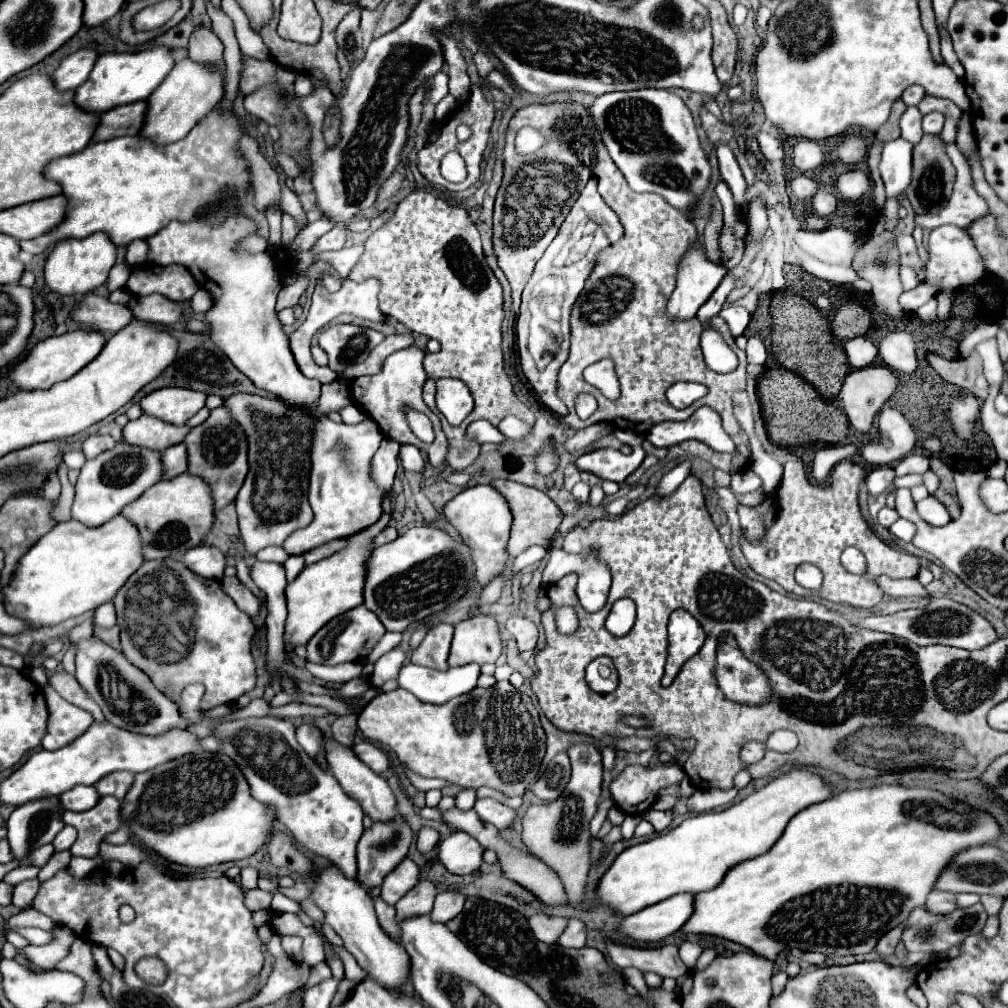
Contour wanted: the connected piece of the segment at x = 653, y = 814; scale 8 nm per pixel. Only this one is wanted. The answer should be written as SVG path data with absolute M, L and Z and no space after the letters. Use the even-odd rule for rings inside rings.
M648 810L648 812L644 814L644 820L648 820L648 822L656 828L656 832L662 832L662 830L666 830L666 828L670 826L670 822L672 822L672 812Z

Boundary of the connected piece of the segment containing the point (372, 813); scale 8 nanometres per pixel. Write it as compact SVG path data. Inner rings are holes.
M324 738L324 752L326 752L326 760L330 764L332 776L340 782L342 790L362 806L362 810L370 816L372 822L392 822L400 816L396 810L396 798L394 798L388 782L382 776L378 776L376 772L372 772L368 766L364 766L352 754L352 748L346 748L346 746L338 744L336 740Z

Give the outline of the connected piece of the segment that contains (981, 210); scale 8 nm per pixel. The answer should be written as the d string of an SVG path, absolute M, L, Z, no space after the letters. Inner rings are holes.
M944 142L944 150L948 152L948 158L956 166L958 178L954 184L954 192L944 210L940 210L940 214L916 216L916 226L920 226L922 230L934 230L942 224L958 224L966 228L988 214L986 202L978 198L976 190L972 190L972 176L968 174L966 160L964 156L960 156L962 152L958 150L958 146L954 142Z

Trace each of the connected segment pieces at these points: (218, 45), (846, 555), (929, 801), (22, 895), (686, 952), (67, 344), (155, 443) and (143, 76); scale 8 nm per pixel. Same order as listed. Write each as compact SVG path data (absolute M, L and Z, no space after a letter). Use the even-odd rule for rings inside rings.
M198 26L192 36L190 36L190 58L198 62L206 62L214 68L224 70L224 60L222 60L222 42L220 38L212 32L208 26Z
M800 460L784 464L784 476L774 496L778 506L776 522L766 530L760 542L750 544L744 534L740 536L740 546L750 568L764 578L776 580L786 592L802 596L802 588L794 582L794 570L802 562L818 564L824 574L824 584L816 594L804 594L858 608L874 608L884 598L884 592L874 582L878 574L888 574L890 578L914 578L918 574L920 560L884 544L860 514L858 490L866 476L868 474L862 466L854 462L840 462L834 468L830 484L820 486L808 482ZM778 544L780 548L776 548ZM768 550L776 550L778 556L774 560L766 558Z
M880 784L880 786L872 786L872 788L860 788L860 790L846 790L840 792L820 804L808 806L802 812L798 812L786 826L784 834L780 836L780 840L762 856L746 860L738 866L734 866L722 880L720 886L708 890L708 892L700 892L696 894L696 902L694 902L694 914L690 918L690 922L682 928L686 932L694 932L694 934L714 934L714 936L722 936L728 938L732 942L744 944L750 950L754 950L756 954L762 954L770 960L774 960L782 950L790 950L790 948L800 948L800 950L810 950L810 952L822 952L826 956L848 956L848 954L866 954L870 952L878 940L892 928L896 928L898 924L902 924L910 912L918 906L924 906L928 894L932 892L936 880L940 878L940 874L946 870L946 866L952 862L952 858L968 848L974 846L986 846L996 842L1002 836L1000 824L994 816L990 816L984 810L972 808L960 800L954 800L938 790L932 788L924 788L924 786L902 786L902 784Z
M34 878L34 880L24 880L20 884L14 886L14 892L12 892L12 906L24 910L30 906L30 902L34 900L36 892L38 892L38 886L40 882Z
M684 942L684 944L680 946L680 958L686 962L686 966L688 966L690 970L696 966L696 960L700 958L700 954L702 954L702 946L698 946L698 944L694 944L694 942Z
M72 330L62 336L50 336L46 340L40 340L26 356L26 360L18 362L8 372L8 378L22 390L40 390L40 388L48 390L50 386L72 378L86 364L90 364L102 352L104 344L106 344L106 338L98 330Z
M142 414L138 420L132 420L124 426L124 442L136 444L136 446L148 446L152 450L166 450L168 446L180 444L188 432L190 426L174 426L160 418Z
M152 46L140 52L102 54L96 60L94 70L90 72L90 78L80 88L76 88L74 102L88 112L108 112L122 104L146 100L164 82L164 78L170 74L174 64L176 62L168 46Z

